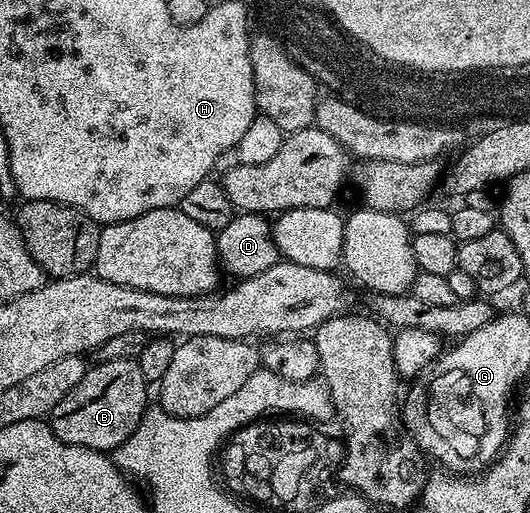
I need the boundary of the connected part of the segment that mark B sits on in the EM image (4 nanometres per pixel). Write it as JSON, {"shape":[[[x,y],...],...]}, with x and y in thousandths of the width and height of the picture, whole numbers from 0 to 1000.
{"shape":[[[253,698],[194,704],[177,713],[177,719],[175,713],[162,717],[157,739],[149,739],[149,747],[142,747],[111,786],[104,786],[89,825],[119,864],[211,879],[242,856],[255,832],[262,832],[283,788],[285,750],[274,741],[270,723],[262,723],[262,708]]]}

